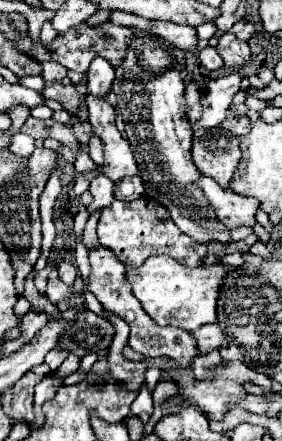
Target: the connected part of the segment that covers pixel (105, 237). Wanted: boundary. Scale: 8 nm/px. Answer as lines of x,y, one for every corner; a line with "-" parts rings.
139,197
135,201
115,199
113,205
109,205
101,211
101,217
97,223
97,235
99,235
99,243
109,247
125,267
141,267
145,263
145,259
151,255
173,255
173,259
177,259
189,267
213,265
227,253
233,253
233,251
247,253
251,249
251,245
257,241
255,235
249,235
247,239
231,241
227,245
217,243
217,241
197,243
173,223
173,219
169,217
169,211
161,203
157,203
149,197

